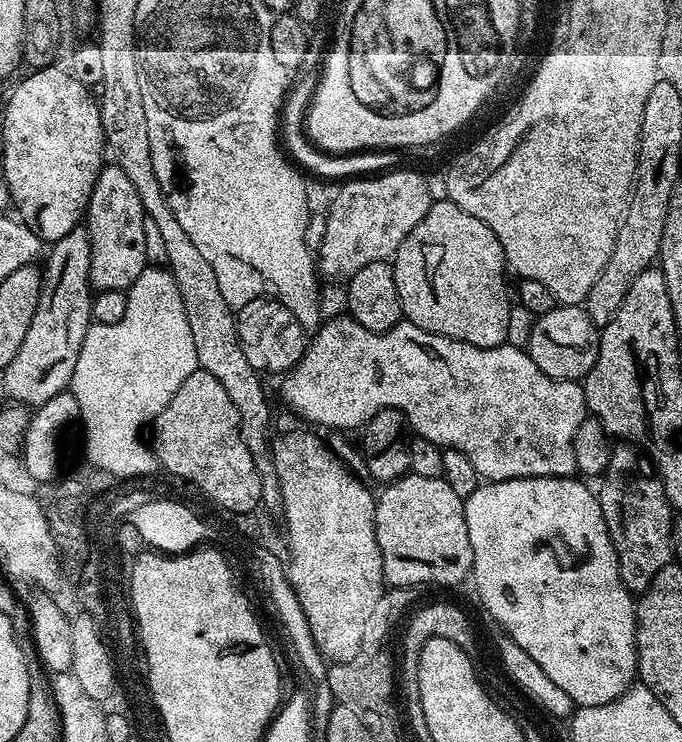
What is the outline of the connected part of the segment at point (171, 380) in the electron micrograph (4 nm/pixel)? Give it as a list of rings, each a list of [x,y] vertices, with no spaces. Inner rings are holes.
[[[145,266],[142,274],[138,274],[138,278],[128,288],[128,301],[126,302],[126,314],[122,314],[122,318],[113,324],[91,323],[88,326],[88,338],[85,340],[82,350],[78,354],[78,366],[76,373],[70,385],[70,391],[74,394],[74,398],[78,402],[78,410],[80,418],[79,427],[84,427],[84,456],[89,460],[91,467],[95,471],[104,473],[105,477],[112,476],[148,476],[152,471],[157,471],[155,451],[151,447],[140,441],[140,431],[144,427],[151,425],[162,414],[162,410],[166,410],[166,406],[170,402],[170,398],[174,398],[174,394],[178,394],[178,386],[182,386],[182,382],[186,382],[186,378],[190,378],[190,374],[198,371],[198,354],[194,350],[194,338],[190,334],[190,321],[186,319],[186,306],[182,306],[182,294],[178,294],[178,282],[174,282],[171,271],[167,267],[152,268],[153,266]]]

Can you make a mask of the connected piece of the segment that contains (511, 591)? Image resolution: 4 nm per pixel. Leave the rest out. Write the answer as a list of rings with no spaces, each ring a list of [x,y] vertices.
[[[539,476],[538,478],[514,478],[513,480],[494,480],[481,483],[464,500],[464,517],[466,530],[470,534],[470,550],[472,551],[471,579],[476,579],[476,592],[484,603],[484,608],[505,628],[507,639],[518,642],[542,670],[546,670],[546,678],[550,678],[560,689],[570,694],[573,705],[602,706],[606,702],[614,702],[637,679],[636,670],[636,605],[633,593],[622,582],[618,554],[614,550],[614,542],[608,533],[606,518],[602,514],[599,495],[592,492],[584,484],[585,481],[572,476]]]

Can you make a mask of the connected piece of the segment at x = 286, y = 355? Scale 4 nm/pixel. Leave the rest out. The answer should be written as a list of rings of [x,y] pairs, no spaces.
[[[260,297],[237,309],[235,317],[239,345],[250,366],[262,374],[266,371],[282,374],[295,367],[306,347],[306,330],[286,306],[272,297]]]

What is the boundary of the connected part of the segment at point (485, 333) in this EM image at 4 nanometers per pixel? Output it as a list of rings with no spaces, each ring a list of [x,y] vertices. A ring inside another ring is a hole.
[[[437,199],[428,213],[410,230],[399,248],[395,249],[392,273],[400,299],[400,311],[407,323],[430,334],[461,340],[479,348],[497,348],[507,338],[507,318],[513,305],[508,302],[508,288],[504,285],[506,261],[504,251],[490,226],[462,210],[452,200]]]

